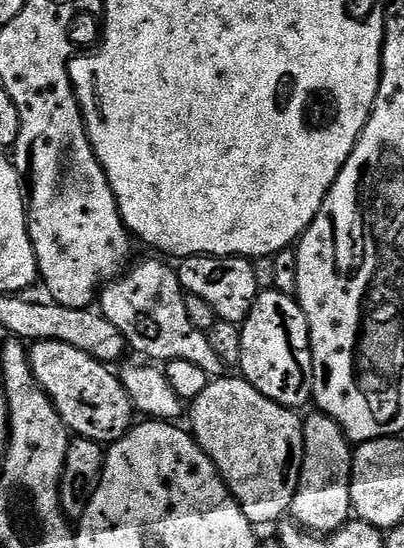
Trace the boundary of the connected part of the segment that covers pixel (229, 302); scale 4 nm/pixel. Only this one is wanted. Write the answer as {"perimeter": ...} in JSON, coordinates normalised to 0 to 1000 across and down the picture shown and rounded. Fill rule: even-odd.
{"perimeter":[[[463,467],[436,491],[450,527],[483,544],[502,544],[522,558],[537,584],[559,584],[597,595],[616,578],[616,568],[636,549],[641,531],[631,515],[631,493],[604,467]]]}

